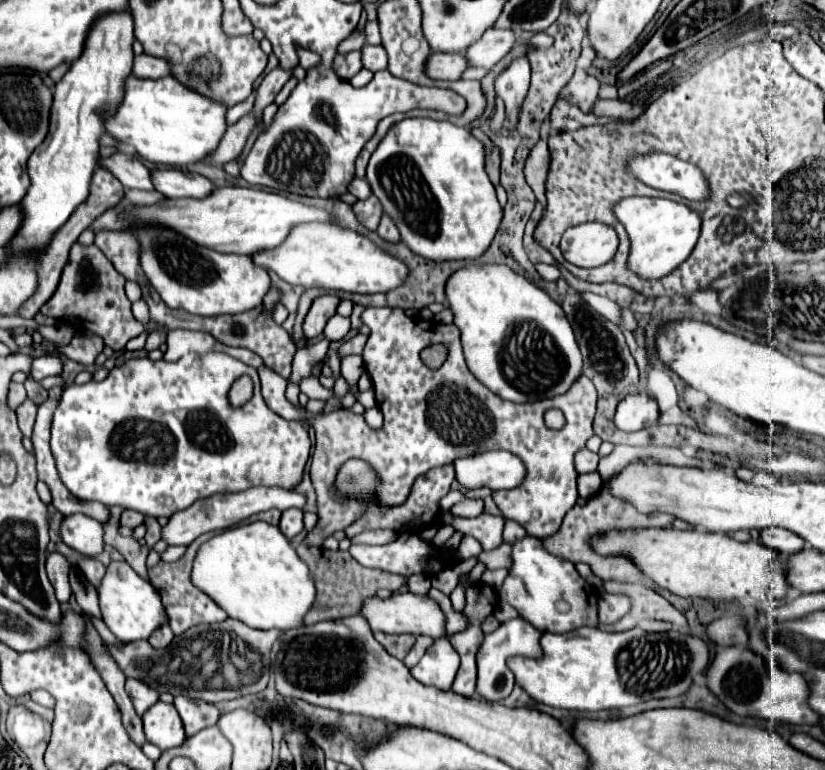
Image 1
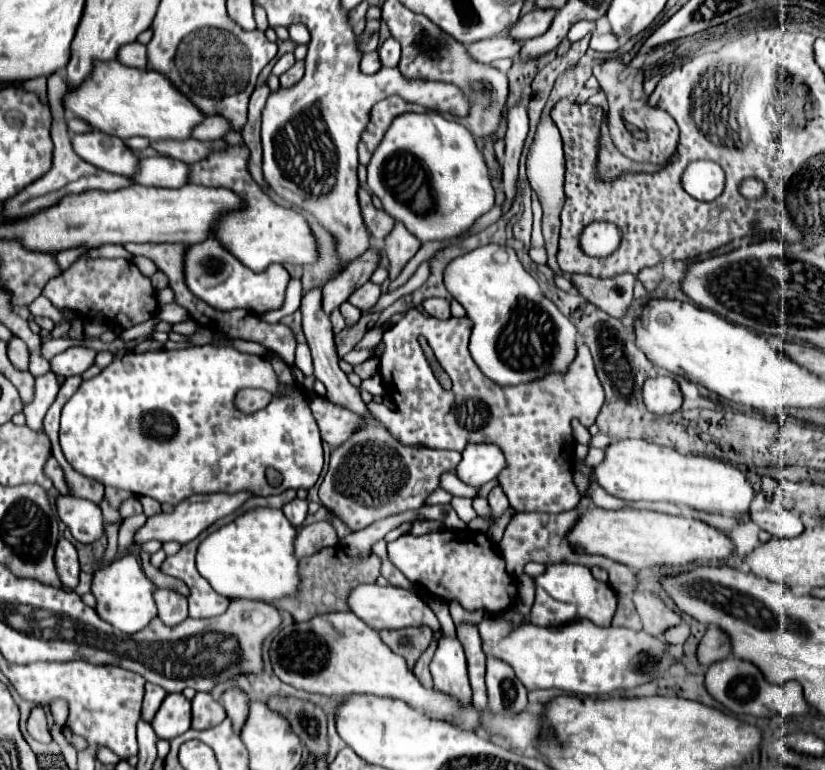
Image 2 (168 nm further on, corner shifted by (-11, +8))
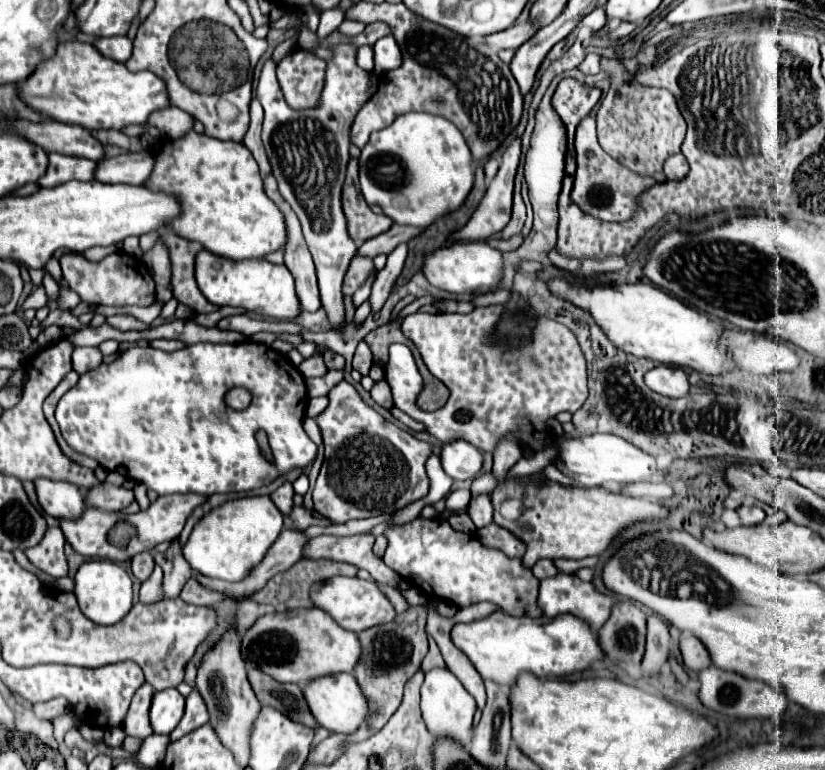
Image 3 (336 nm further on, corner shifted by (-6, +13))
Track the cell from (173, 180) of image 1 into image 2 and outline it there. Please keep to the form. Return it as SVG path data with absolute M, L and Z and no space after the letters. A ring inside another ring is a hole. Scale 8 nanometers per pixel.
M148 157L140 161L140 171L134 181L140 185L178 189L190 181L190 165L172 157Z

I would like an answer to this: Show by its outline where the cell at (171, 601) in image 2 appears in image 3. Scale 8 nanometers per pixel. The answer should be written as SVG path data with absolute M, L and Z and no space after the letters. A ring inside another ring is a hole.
M177 538L171 542L171 546L167 548L167 552L153 552L155 564L159 564L165 572L163 578L163 592L165 598L177 598L183 584L193 576L191 566L187 564L187 560L181 554L181 546L177 546Z

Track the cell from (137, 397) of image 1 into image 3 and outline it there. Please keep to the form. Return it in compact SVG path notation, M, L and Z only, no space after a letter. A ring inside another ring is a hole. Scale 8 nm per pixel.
M197 342L191 346L185 346L181 350L175 352L163 352L163 350L155 350L151 346L135 346L129 348L121 354L119 360L111 362L111 364L101 364L95 370L89 370L85 374L79 376L79 382L59 400L57 410L55 410L55 418L61 426L61 432L65 436L65 440L69 442L71 448L75 448L77 452L83 452L91 458L95 458L105 470L115 470L119 474L123 474L125 478L137 480L137 482L145 482L149 486L149 490L155 490L157 494L185 494L185 492L197 492L197 494L215 494L215 492L247 492L253 488L261 488L269 482L273 482L279 474L291 470L291 468L307 468L315 454L317 454L317 446L315 442L305 434L303 430L303 418L305 418L305 406L307 406L307 386L305 386L305 378L299 372L297 366L293 366L291 360L287 360L281 352L275 352L273 348L265 346L265 344L257 344L257 342L241 342L241 344L207 344L207 342ZM231 388L245 388L251 392L251 404L245 410L233 410L231 406L225 404L225 394ZM257 430L265 430L269 436L269 446L271 446L271 454L273 454L273 462L265 460L261 454L261 448L255 440L255 432Z

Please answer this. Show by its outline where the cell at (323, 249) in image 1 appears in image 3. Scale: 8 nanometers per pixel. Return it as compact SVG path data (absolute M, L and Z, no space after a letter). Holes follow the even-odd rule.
M189 130L177 140L161 138L153 152L157 154L157 166L153 166L153 174L143 186L149 186L149 190L165 190L165 194L177 194L177 198L181 198L181 218L169 226L177 236L199 242L209 252L231 260L263 258L285 246L287 232L283 214L273 202L269 202L259 176L259 166L243 144L223 142Z

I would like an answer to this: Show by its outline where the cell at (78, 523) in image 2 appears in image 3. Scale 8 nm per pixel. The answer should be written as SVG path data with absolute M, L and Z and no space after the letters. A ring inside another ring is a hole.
M37 478L35 492L41 508L53 518L77 518L85 508L83 492L69 482L53 482L49 478Z

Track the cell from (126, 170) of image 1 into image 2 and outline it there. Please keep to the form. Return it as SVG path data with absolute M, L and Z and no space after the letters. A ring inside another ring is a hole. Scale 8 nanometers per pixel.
M102 131L74 135L72 147L84 161L100 167L102 171L126 177L134 177L138 173L140 159L114 135L106 135Z

